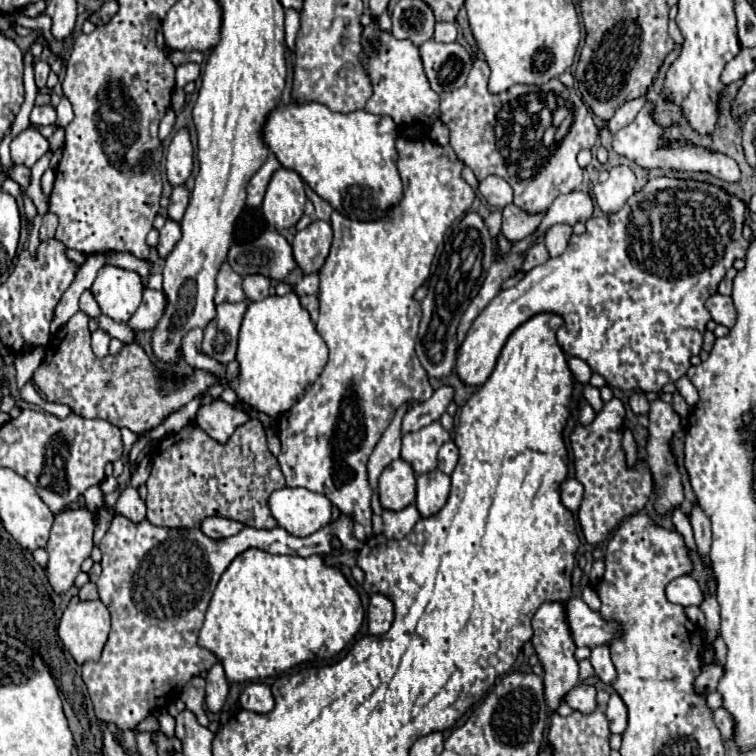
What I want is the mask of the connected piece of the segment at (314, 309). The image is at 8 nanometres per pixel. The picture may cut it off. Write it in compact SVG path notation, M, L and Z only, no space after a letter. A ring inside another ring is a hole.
M303 295L303 297L301 297L301 303L303 303L303 307L309 311L311 319L315 321L315 319L319 317L319 297L317 297L317 295Z

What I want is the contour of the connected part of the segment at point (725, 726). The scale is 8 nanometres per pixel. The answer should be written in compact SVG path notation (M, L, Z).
M723 707L717 709L713 715L715 715L715 725L719 727L723 739L733 739L733 735L735 735L735 719L733 719L733 715Z

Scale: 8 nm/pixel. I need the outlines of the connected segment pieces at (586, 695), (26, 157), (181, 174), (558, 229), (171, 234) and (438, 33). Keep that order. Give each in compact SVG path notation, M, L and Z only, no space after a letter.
M581 683L575 687L575 691L571 691L567 695L565 703L569 703L569 707L573 707L579 713L591 715L597 709L597 691L595 691L595 687Z
M27 129L11 141L11 159L15 165L33 167L47 149L49 141L37 129Z
M183 127L179 129L167 149L167 179L169 183L175 187L179 183L185 183L187 177L191 175L193 169L193 145L191 145L191 137L189 137L189 129Z
M559 223L555 227L551 227L545 235L545 243L547 243L547 249L549 249L549 255L551 257L557 257L561 255L565 249L567 249L567 243L573 235L573 227L567 225L567 223Z
M167 219L163 229L159 231L159 235L161 235L159 237L159 245L157 245L159 255L167 257L173 251L173 247L177 245L177 241L181 239L181 223L175 221L175 219Z
M437 23L435 25L435 41L443 41L443 43L451 43L457 37L457 27L455 23Z

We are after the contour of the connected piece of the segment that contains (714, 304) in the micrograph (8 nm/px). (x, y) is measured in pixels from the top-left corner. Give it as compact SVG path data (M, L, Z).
M715 293L711 299L707 299L707 309L715 323L721 323L725 327L733 327L737 321L737 311L733 305L733 299L721 293Z

